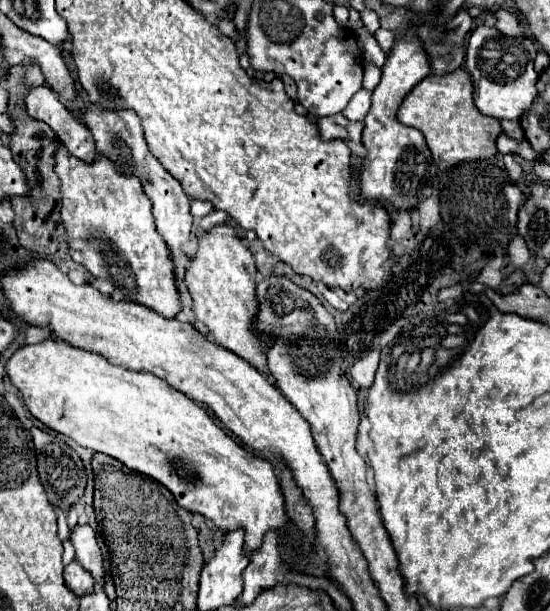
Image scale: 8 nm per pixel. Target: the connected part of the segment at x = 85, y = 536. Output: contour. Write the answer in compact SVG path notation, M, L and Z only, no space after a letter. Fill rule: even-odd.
M76 525L70 531L70 541L76 549L76 559L84 569L92 573L92 577L104 585L104 569L102 569L102 553L96 543L96 535L90 525Z

